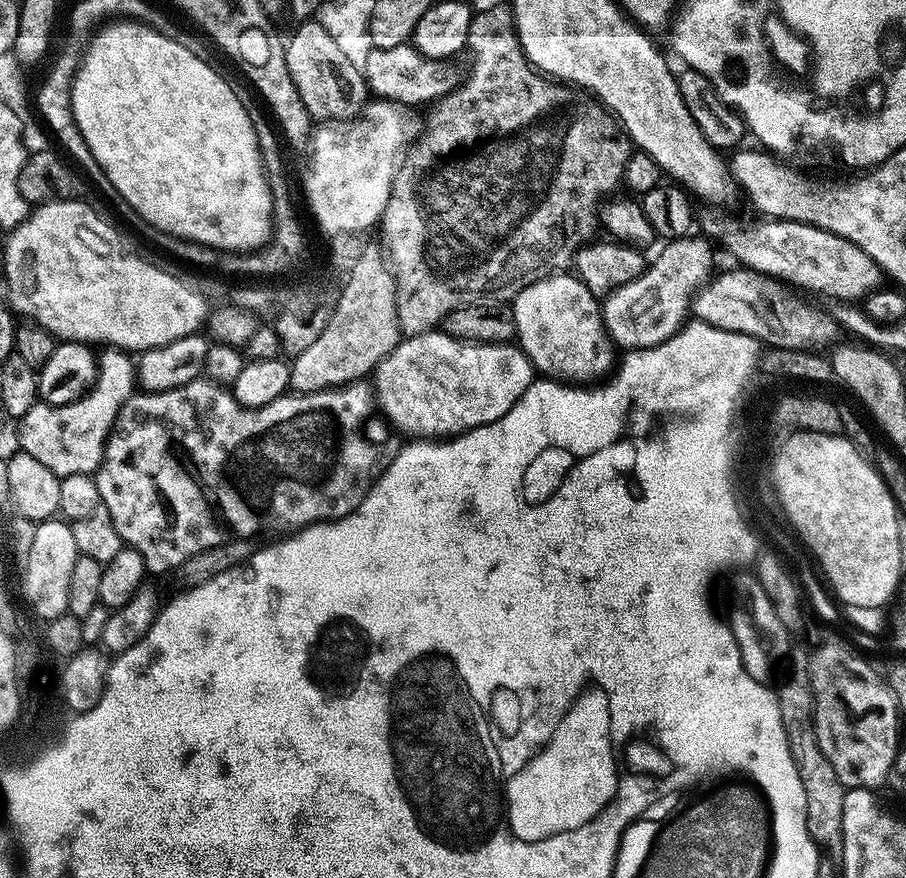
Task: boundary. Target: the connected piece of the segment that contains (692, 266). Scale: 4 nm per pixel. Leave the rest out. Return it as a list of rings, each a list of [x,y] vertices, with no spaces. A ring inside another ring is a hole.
[[[689,234],[682,240],[669,240],[663,246],[665,248],[657,254],[656,261],[653,264],[651,261],[636,280],[626,282],[621,288],[603,297],[604,329],[608,332],[608,339],[617,349],[653,348],[669,340],[677,330],[684,327],[690,316],[692,297],[710,279],[710,273],[713,271],[712,252],[708,249],[709,241],[703,235]]]

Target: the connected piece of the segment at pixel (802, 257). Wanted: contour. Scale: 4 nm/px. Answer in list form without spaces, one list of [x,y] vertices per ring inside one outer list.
[[[704,206],[698,212],[698,228],[709,241],[721,244],[736,259],[737,265],[751,268],[773,281],[785,280],[796,288],[834,296],[835,301],[860,302],[881,287],[882,273],[871,258],[854,242],[793,220],[771,218],[743,220],[720,206]]]

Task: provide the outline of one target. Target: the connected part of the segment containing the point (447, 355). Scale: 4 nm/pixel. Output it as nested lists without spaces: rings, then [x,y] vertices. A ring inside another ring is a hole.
[[[443,330],[401,339],[374,373],[378,404],[396,428],[409,432],[412,438],[448,438],[468,432],[502,418],[526,394],[534,379],[534,369],[521,348],[506,344],[469,344],[455,340]]]

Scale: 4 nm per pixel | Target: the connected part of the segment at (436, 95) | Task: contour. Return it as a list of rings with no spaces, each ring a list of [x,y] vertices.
[[[411,43],[394,46],[393,49],[372,48],[369,56],[362,60],[364,79],[368,81],[369,89],[379,99],[393,100],[399,104],[431,105],[433,102],[449,96],[465,81],[470,72],[469,65],[463,64],[463,59],[449,58],[435,60],[423,56]]]

